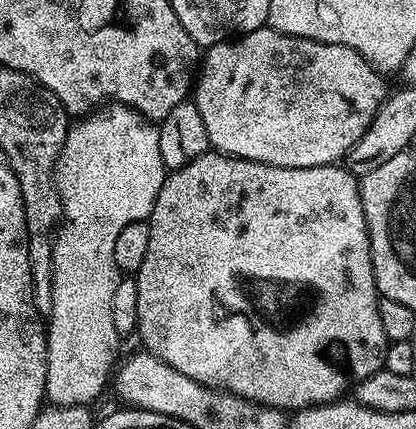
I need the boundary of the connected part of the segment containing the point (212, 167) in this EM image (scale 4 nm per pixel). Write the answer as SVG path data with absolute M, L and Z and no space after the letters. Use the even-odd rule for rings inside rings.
M209 150L194 158L194 162L165 175L164 185L162 190L158 190L156 205L147 224L149 246L141 268L134 273L138 286L138 337L147 351L153 352L162 362L174 366L178 374L186 374L186 378L194 378L208 388L219 388L221 392L241 396L256 404L281 410L299 410L339 401L347 393L344 391L348 387L349 391L370 378L370 374L383 369L390 341L386 338L386 330L382 330L382 318L378 318L381 297L376 291L370 238L360 198L360 182L339 163L309 168L283 168Z

